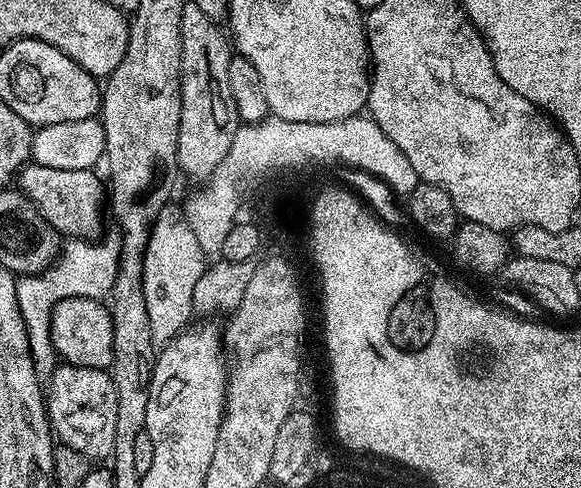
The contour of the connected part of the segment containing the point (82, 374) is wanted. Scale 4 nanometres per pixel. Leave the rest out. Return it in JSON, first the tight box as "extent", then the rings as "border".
{"extent":[46,364,118,459],"border":[[[57,364],[46,381],[48,422],[59,444],[74,447],[90,459],[111,458],[114,423],[118,416],[118,395],[108,369]]]}

